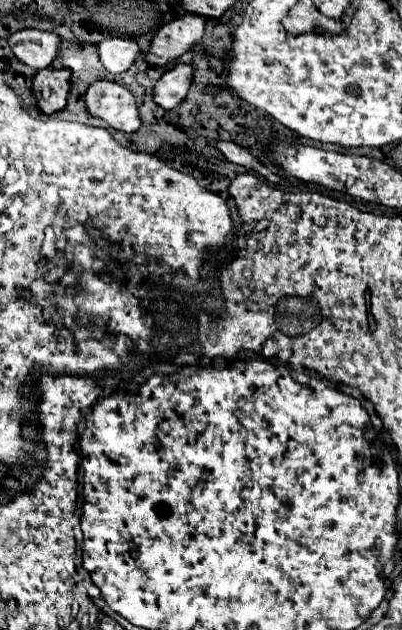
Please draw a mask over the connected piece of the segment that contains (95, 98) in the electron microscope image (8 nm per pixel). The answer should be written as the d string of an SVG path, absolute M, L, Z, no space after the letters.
M98 80L90 84L84 94L84 104L88 114L102 118L108 128L120 132L136 132L142 126L132 92L116 82Z

